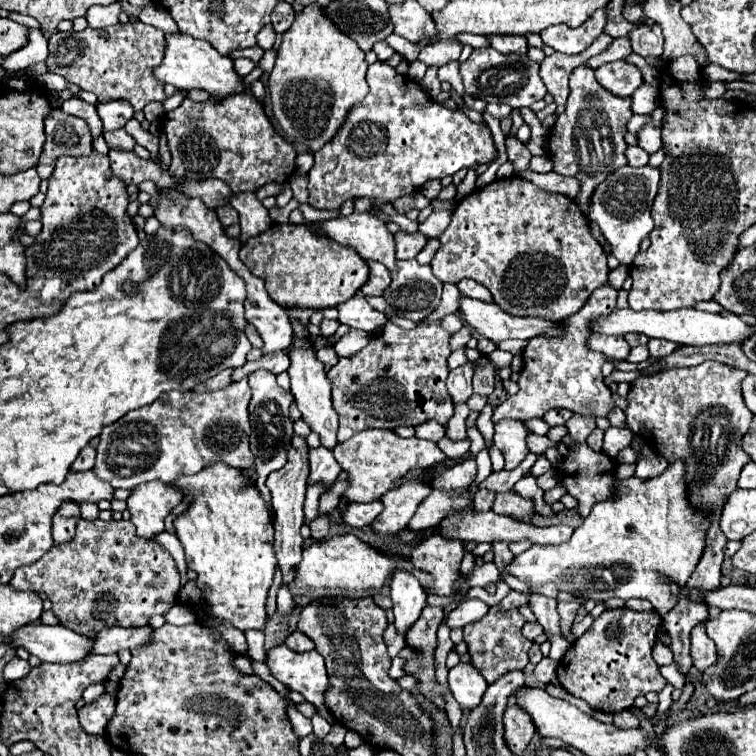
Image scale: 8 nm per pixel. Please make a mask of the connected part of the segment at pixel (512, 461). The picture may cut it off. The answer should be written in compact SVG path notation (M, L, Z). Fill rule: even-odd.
M501 420L495 424L495 446L505 456L505 470L517 468L527 456L527 432L519 420Z

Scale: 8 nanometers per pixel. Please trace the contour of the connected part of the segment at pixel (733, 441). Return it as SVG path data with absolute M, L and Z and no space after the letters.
M701 362L689 368L673 368L653 376L639 376L631 384L631 392L627 396L629 408L625 414L629 430L651 442L669 464L675 460L685 462L689 502L711 520L703 556L687 582L689 588L713 590L721 580L721 550L727 538L719 528L719 518L727 498L737 490L743 466L751 460L741 448L741 438L749 430L753 418L741 398L741 380L745 376L747 372L727 364Z

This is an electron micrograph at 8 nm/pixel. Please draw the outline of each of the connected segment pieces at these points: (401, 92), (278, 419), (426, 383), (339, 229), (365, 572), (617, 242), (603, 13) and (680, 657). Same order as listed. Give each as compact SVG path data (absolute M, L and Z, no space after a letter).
M375 62L369 66L367 70L367 84L369 84L369 94L363 98L361 104L355 104L351 110L349 110L349 116L345 120L345 124L339 128L339 132L335 134L335 138L331 142L327 142L319 152L315 152L315 164L313 168L309 170L309 206L311 208L317 208L317 210L337 210L343 206L345 200L355 200L355 198L373 198L373 206L371 206L371 214L379 214L381 212L381 206L383 204L393 204L397 198L401 196L409 196L409 194L415 194L419 192L419 188L427 182L427 180L433 180L433 178L443 178L443 176L453 176L455 172L459 172L461 168L473 168L475 164L485 164L485 162L491 162L497 158L497 148L493 144L493 138L491 138L491 132L487 126L483 124L475 124L471 122L461 110L449 110L437 102L433 102L425 92L423 88L411 80L409 76L403 76L399 74L395 68L391 68L389 64L385 62Z
M257 370L249 376L249 386L253 392L253 398L249 402L249 418L251 418L251 452L255 454L255 482L257 488L263 492L263 498L271 504L270 492L265 486L265 478L273 472L285 466L287 462L287 442L291 442L293 434L293 420L289 414L289 408L293 404L293 394L283 390L275 374L267 370Z
M443 284L441 306L424 320L421 328L403 330L387 322L385 332L371 336L369 344L357 354L339 358L327 372L327 378L331 380L333 408L339 414L339 442L353 438L365 428L395 430L397 426L417 426L425 420L445 424L453 416L453 402L445 388L451 334L437 322L459 309L459 295L455 284Z
M365 212L365 214L351 214L349 218L339 216L339 218L331 218L331 220L323 220L323 222L305 222L305 224L311 226L315 236L331 238L337 244L351 246L359 252L359 256L363 260L377 260L377 262L385 264L389 270L395 270L395 242L393 242L393 234L385 228L383 220L373 218Z
M345 534L345 536L333 536L323 542L315 542L311 548L307 548L303 552L301 562L295 566L295 578L287 584L287 588L293 596L309 594L315 588L337 588L345 594L365 592L365 590L381 592L385 582L389 582L397 570L407 570L411 574L415 574L415 578L421 582L421 586L425 590L429 590L433 586L431 574L415 568L411 562L411 556L385 554L385 552L361 542L355 534Z
M649 164L641 168L625 166L607 176L607 180L601 186L597 186L591 198L591 220L599 224L603 236L611 244L611 254L623 266L631 266L635 254L639 252L641 240L647 238L653 230L651 206L659 192L659 182L661 182L661 170L655 166Z
M607 6L599 8L591 14L583 26L551 26L541 32L541 38L547 46L563 54L579 54L583 52L599 34L603 34L607 22Z
M679 598L677 606L663 616L663 626L671 634L671 652L675 662L681 664L683 674L687 674L693 666L689 656L689 632L701 620L707 620L707 606L687 598Z

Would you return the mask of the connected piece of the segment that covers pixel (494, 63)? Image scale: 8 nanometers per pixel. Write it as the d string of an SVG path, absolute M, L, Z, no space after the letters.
M477 48L465 62L459 64L459 70L467 94L485 102L499 102L509 104L511 108L523 108L541 100L547 92L543 80L539 78L539 66L521 54L499 54L493 48Z

